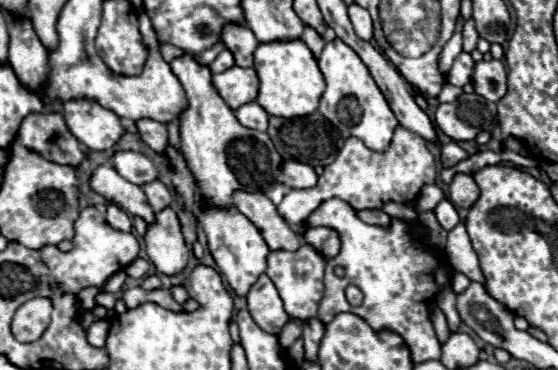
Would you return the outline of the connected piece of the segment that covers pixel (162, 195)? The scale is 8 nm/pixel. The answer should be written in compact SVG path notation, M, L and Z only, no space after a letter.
M160 180L144 184L142 190L144 190L146 198L148 198L148 204L154 208L154 212L160 212L160 208L166 208L172 202L172 196L170 196L168 188Z

